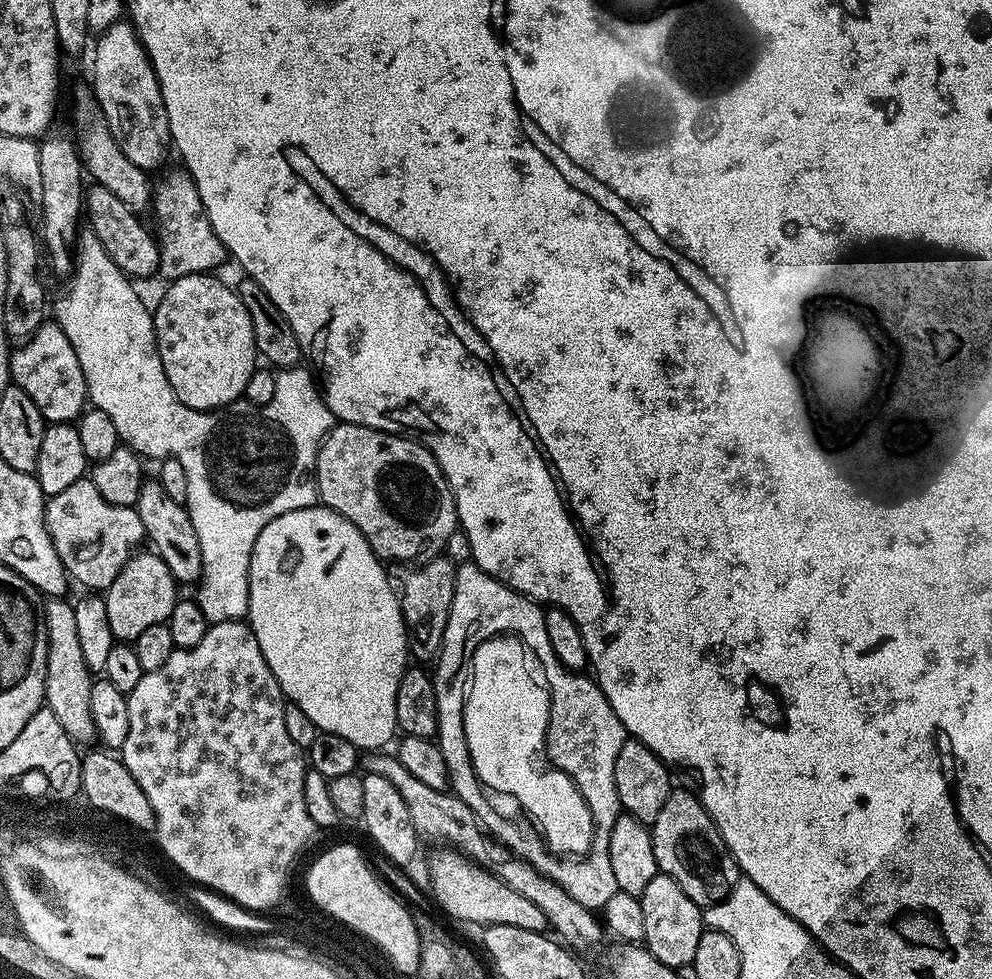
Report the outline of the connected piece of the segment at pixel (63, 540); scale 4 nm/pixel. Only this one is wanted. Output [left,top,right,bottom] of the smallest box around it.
[44,478,145,592]

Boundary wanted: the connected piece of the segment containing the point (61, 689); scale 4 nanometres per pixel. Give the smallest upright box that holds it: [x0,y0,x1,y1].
[42,598,96,744]

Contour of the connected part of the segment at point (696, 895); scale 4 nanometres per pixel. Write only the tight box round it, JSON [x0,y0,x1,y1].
[650,791,742,910]

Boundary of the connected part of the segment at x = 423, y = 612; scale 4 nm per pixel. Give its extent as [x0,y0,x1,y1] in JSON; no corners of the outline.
[400,554,457,661]

